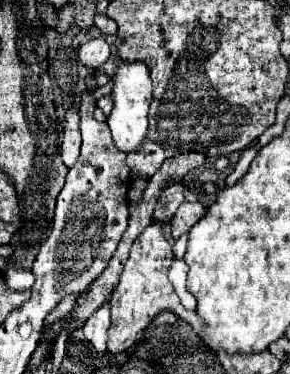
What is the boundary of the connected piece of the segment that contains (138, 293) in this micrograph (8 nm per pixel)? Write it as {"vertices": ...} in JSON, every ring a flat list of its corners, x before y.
{"vertices":[[154,221,138,235,138,239,134,241,134,245,130,249,130,257,124,265,124,271,120,275,120,283,116,285,116,289,110,297,112,323,108,329,108,353,112,353,112,355,128,351,138,341,138,335,148,327,148,323,162,311,176,313,180,319,184,319,186,323,190,323,194,327,198,337,202,337,202,319,198,317,198,313,186,311,182,307,178,295,174,293,172,283,168,281,168,269,172,265,174,255,172,255,170,243,166,241,166,237,162,233,162,227,164,227,162,223]]}

